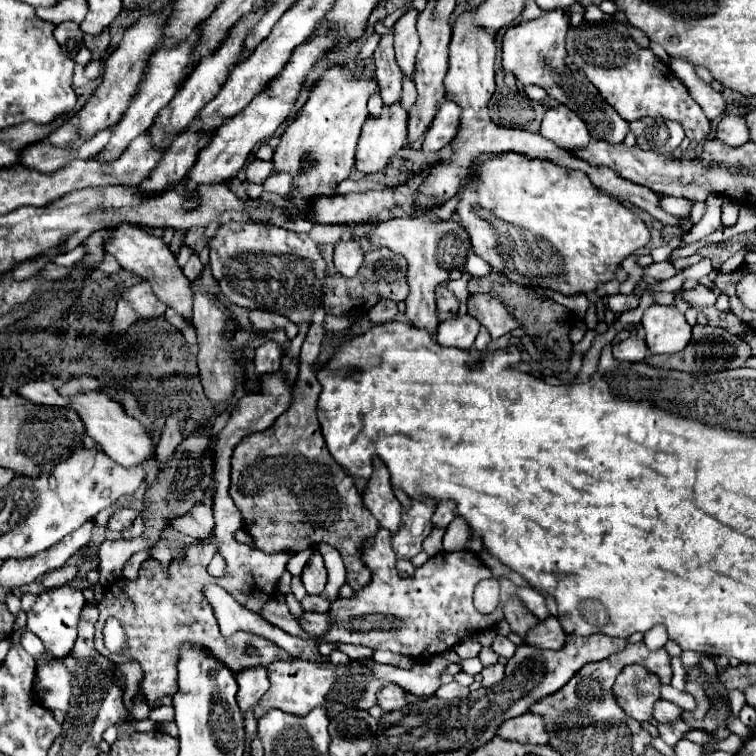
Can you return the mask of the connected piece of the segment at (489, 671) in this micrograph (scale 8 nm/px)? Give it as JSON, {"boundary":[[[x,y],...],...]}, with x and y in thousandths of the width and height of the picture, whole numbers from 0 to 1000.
{"boundary":[[[652,878],[652,881],[644,881],[644,884],[639,884],[639,889],[636,889],[636,894],[639,894],[639,899],[636,899],[636,905],[639,907],[652,907],[652,905],[657,905],[663,897],[665,897],[665,889],[668,889],[668,884],[665,884],[665,878]]]}

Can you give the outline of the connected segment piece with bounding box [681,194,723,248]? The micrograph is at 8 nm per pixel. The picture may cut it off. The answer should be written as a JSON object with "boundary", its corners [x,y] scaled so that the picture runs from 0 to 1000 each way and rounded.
{"boundary":[[[940,257],[933,265],[933,270],[935,270],[933,286],[906,310],[906,315],[901,320],[901,328],[911,325],[911,323],[917,323],[917,320],[922,320],[922,317],[927,317],[927,315],[933,315],[933,312],[938,312],[938,310],[943,310],[946,304],[954,302],[954,270],[956,270],[956,262]]]}

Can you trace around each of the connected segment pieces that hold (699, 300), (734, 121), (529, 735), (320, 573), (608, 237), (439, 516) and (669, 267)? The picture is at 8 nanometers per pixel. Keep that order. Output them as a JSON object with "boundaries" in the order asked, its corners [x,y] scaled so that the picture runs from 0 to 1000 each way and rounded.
{"boundaries":[[[[927,376],[919,378],[917,384],[906,384],[903,386],[903,394],[911,402],[922,402],[922,405],[943,405],[946,397],[948,397],[946,386],[940,381],[935,381],[935,378],[927,378]]],[[[959,151],[948,167],[946,180],[956,188],[962,188],[964,193],[980,193],[991,185],[991,172],[988,172],[988,161],[985,153],[978,151]]],[[[689,944],[684,950],[676,950],[665,955],[657,966],[660,974],[681,979],[681,981],[700,981],[700,984],[726,984],[726,971],[721,963],[718,950],[713,944]]],[[[419,728],[411,733],[406,749],[401,751],[398,767],[401,767],[401,775],[403,775],[406,786],[419,788],[419,786],[427,783],[427,778],[433,772],[433,754],[427,749],[427,735]]],[[[671,201],[636,217],[631,228],[636,241],[623,243],[623,251],[610,254],[604,286],[623,312],[626,331],[676,373],[726,381],[747,392],[779,389],[790,384],[792,376],[813,370],[821,347],[861,317],[853,294],[813,262],[787,251],[776,230],[769,225],[750,225],[724,212],[697,212],[687,204]]],[[[583,664],[583,667],[578,669],[578,675],[575,675],[573,685],[570,685],[573,698],[591,698],[591,696],[594,696],[594,690],[602,685],[599,672],[602,672],[602,667],[599,667],[599,664]]],[[[872,347],[872,349],[861,349],[853,354],[853,362],[858,368],[866,368],[866,370],[882,370],[888,365],[896,365],[898,357],[888,349],[888,347]]]]}

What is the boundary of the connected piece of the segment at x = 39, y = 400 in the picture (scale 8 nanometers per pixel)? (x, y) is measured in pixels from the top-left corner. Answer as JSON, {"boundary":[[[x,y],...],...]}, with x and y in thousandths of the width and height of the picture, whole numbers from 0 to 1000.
{"boundary":[[[36,505],[22,516],[25,524],[36,526],[44,534],[62,534],[62,537],[86,537],[89,529],[83,529],[75,519],[75,513],[67,505]]]}

